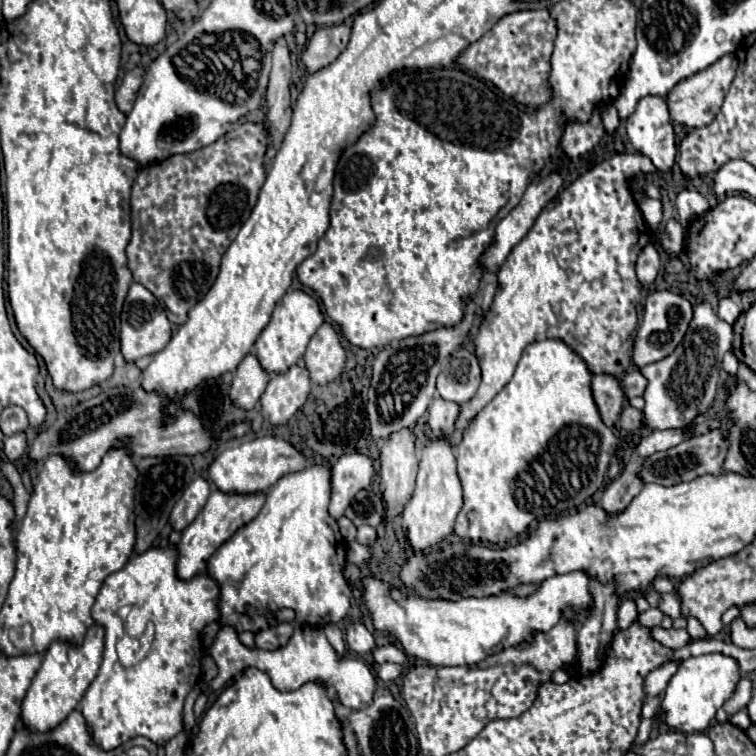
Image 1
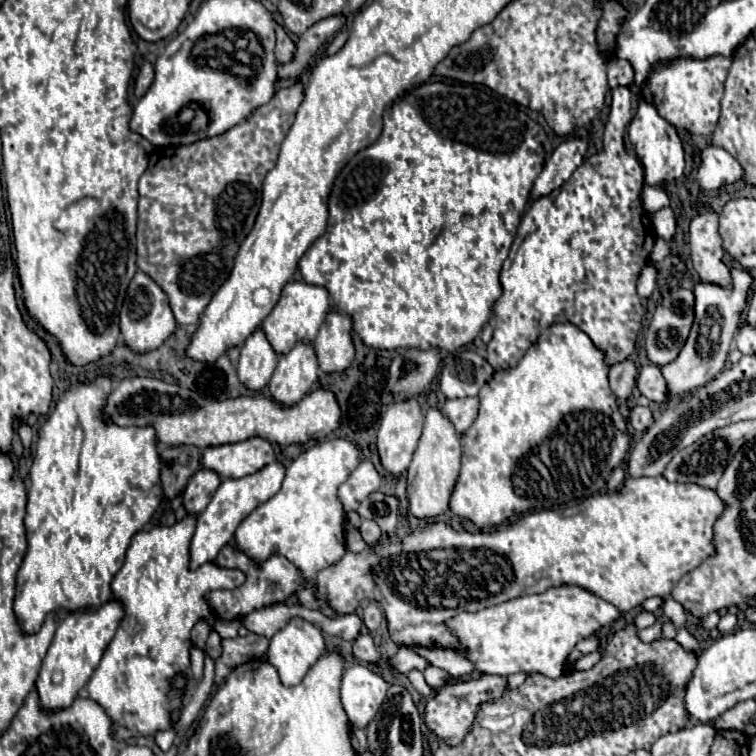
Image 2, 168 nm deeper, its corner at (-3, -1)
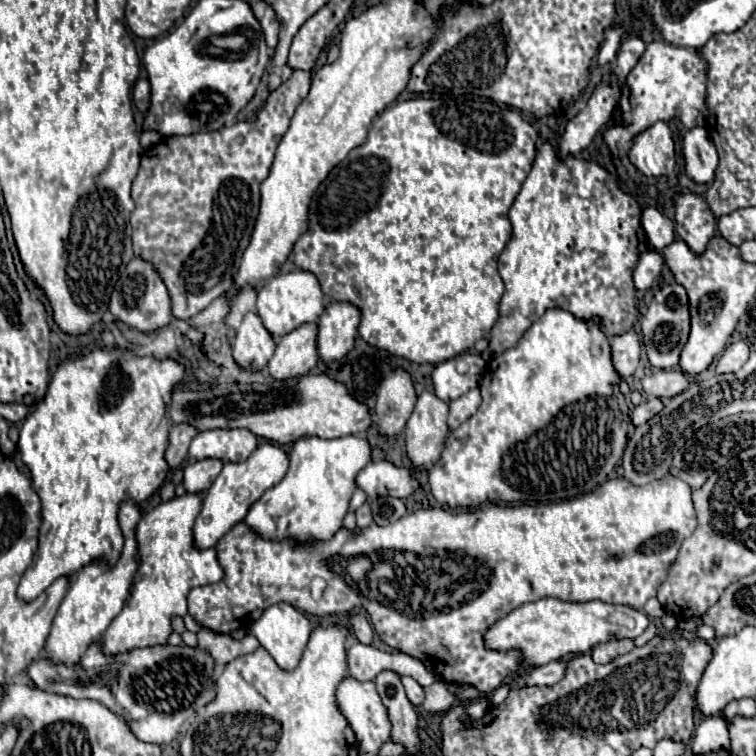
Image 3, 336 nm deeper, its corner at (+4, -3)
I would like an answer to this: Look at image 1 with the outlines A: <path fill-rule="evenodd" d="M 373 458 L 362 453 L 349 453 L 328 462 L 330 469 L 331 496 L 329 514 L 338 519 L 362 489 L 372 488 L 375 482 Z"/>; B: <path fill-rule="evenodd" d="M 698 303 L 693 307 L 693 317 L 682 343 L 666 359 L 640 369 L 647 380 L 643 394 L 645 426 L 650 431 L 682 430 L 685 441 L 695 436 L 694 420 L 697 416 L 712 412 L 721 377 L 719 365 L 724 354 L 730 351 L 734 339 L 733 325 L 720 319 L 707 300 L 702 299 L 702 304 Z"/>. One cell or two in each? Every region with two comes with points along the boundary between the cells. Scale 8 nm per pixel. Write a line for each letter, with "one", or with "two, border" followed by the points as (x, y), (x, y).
A: one
B: one

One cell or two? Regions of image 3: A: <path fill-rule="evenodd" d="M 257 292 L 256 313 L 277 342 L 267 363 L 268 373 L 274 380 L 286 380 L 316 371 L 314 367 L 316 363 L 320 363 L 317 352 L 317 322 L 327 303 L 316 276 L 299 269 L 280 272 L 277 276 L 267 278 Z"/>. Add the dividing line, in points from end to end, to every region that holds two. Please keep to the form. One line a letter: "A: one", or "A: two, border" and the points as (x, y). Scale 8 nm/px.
A: two, border (316, 324), (314, 322), (302, 323), (276, 339)

